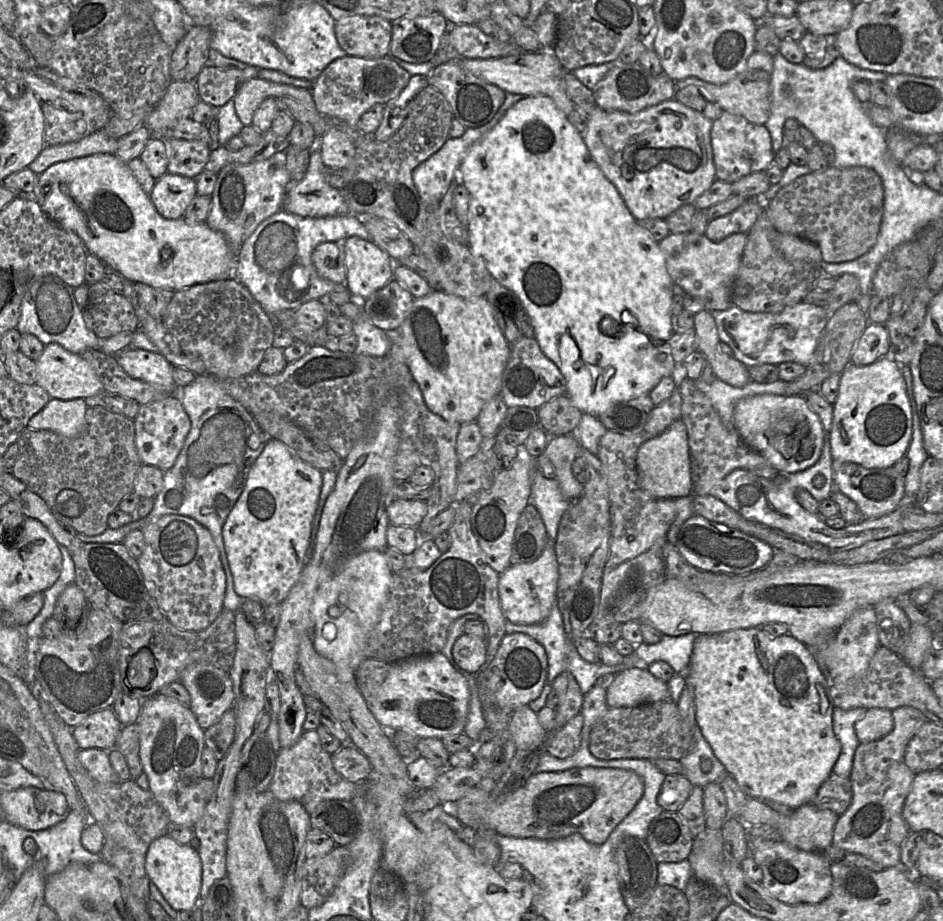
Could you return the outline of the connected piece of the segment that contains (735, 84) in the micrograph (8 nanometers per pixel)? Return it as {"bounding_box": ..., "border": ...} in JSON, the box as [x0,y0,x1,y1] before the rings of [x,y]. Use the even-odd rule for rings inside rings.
{"bounding_box":[675,51,773,125],"border":[[[754,51],[747,60],[745,69],[732,80],[716,85],[696,77],[675,81],[676,89],[695,90],[706,101],[718,105],[723,111],[743,116],[749,122],[765,125],[770,116],[771,76],[773,56]]]}

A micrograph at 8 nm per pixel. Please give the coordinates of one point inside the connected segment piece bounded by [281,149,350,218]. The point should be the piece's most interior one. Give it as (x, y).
(313, 197)

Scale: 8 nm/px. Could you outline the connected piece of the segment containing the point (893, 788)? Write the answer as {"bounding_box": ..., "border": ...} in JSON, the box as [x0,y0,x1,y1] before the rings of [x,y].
{"bounding_box":[833,706,927,868],"border":[[[900,706],[891,710],[893,729],[883,738],[860,743],[853,757],[851,785],[853,791],[852,803],[836,822],[833,835],[833,845],[845,851],[861,854],[881,864],[884,868],[901,866],[902,845],[911,833],[904,818],[903,806],[910,791],[915,773],[905,763],[905,750],[909,740],[927,719],[924,714],[910,706]]]}

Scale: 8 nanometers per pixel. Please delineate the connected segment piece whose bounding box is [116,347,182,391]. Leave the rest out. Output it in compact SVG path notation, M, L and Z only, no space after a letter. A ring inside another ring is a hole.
M128 347L120 351L118 354L116 354L116 359L119 365L123 368L123 370L132 378L139 379L146 383L152 384L156 386L158 389L162 389L165 391L175 391L176 389L182 389L177 388L175 385L175 381L173 378L174 366L158 351L151 352L149 350Z

